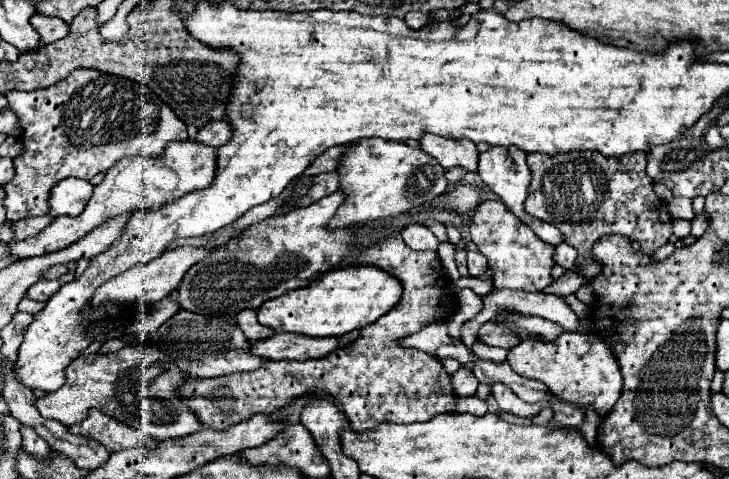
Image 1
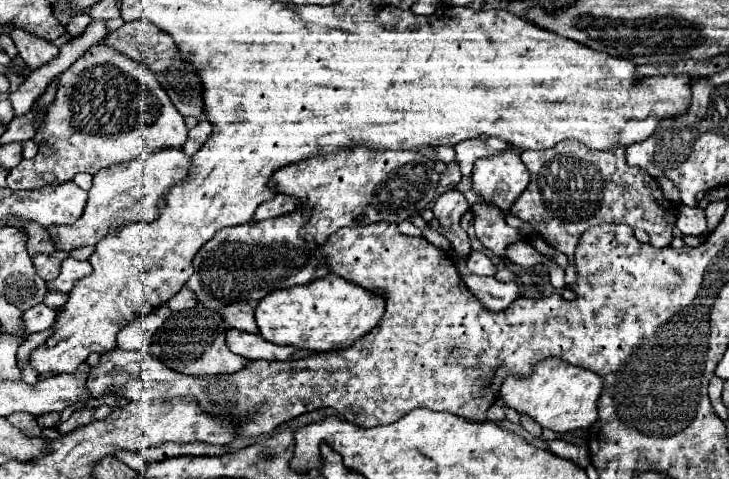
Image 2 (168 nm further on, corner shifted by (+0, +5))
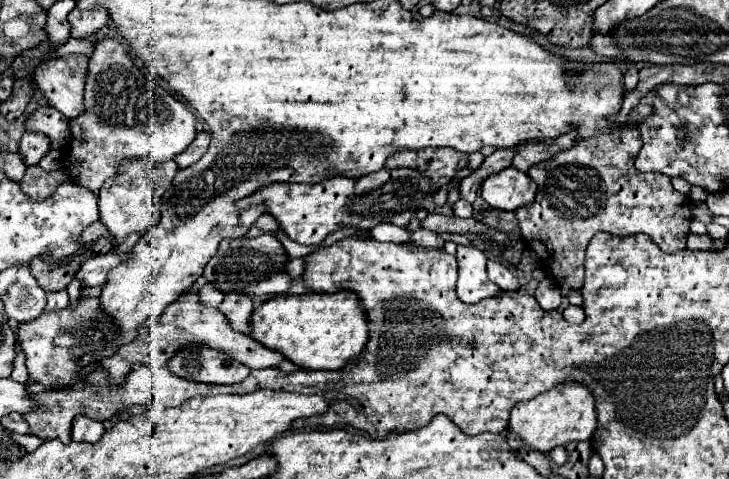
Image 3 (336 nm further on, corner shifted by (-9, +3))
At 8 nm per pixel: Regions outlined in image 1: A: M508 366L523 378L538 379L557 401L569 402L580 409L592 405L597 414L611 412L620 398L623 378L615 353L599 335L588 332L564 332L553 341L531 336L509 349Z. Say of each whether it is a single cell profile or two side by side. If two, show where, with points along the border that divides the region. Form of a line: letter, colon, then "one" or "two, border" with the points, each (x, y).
A: one

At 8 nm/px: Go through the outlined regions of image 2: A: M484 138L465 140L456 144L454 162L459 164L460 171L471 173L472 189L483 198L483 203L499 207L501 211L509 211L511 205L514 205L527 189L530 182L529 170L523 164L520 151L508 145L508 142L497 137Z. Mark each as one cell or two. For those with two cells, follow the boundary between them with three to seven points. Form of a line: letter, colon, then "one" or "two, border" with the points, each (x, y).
A: two, border (513, 149), (506, 149), (489, 157), (480, 157), (473, 164), (470, 172)

